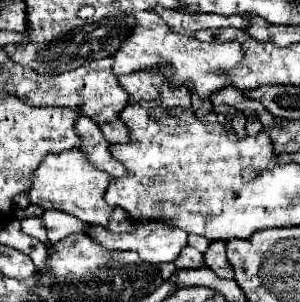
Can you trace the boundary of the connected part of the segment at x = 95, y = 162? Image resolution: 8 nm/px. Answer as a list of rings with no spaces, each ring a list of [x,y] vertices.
[[[86,116],[78,118],[78,122],[76,122],[76,134],[80,138],[80,144],[76,148],[84,150],[86,160],[94,168],[98,168],[98,170],[102,170],[102,172],[106,172],[106,174],[110,174],[114,178],[126,174],[126,168],[122,166],[122,162],[112,158],[112,154],[108,150],[106,138],[102,136],[100,128],[90,118],[86,118]]]

